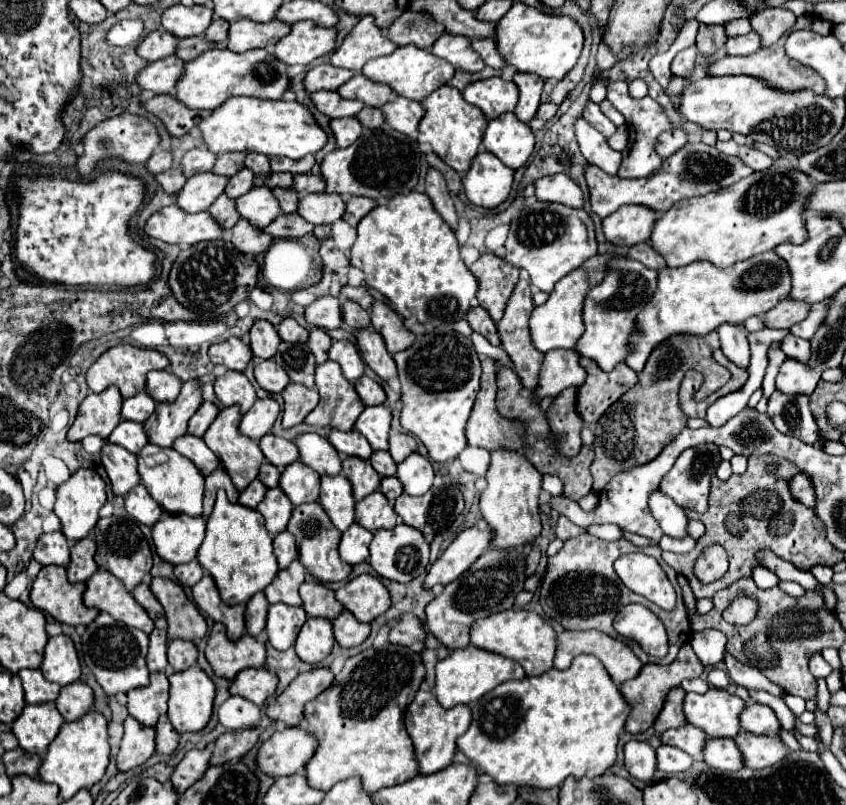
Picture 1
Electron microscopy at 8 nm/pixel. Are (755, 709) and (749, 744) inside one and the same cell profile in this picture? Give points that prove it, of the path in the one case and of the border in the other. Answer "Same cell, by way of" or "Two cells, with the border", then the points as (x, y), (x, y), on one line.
Two cells, with the border (742, 730), (747, 730), (750, 731), (750, 734), (760, 736), (779, 736)

